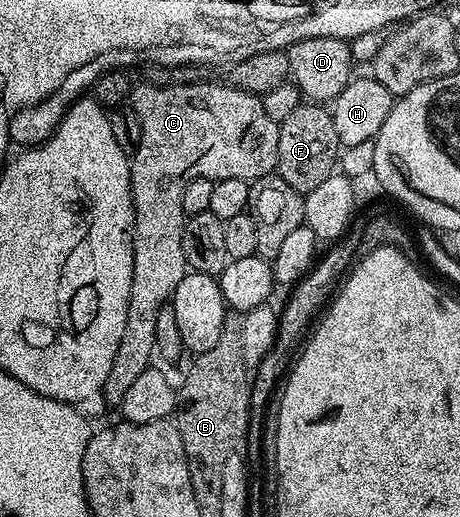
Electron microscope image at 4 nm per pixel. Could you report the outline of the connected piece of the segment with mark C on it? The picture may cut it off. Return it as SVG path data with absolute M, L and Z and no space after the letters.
M195 79L191 89L140 89L130 103L142 127L140 146L130 157L132 206L136 212L132 228L134 275L122 343L118 343L114 367L110 367L102 390L102 397L112 407L119 406L126 387L153 364L158 313L171 302L178 283L189 272L182 251L180 190L194 179L242 179L251 183L276 168L280 122L266 115L257 94L216 81Z

